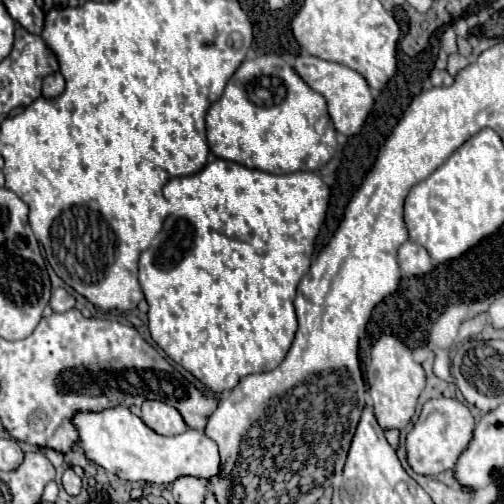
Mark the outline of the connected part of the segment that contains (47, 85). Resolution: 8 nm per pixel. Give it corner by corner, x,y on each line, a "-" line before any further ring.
54,72
54,74
46,76
46,80
44,80
44,84
42,84
42,96
48,98
48,100
58,98
58,96
64,92
64,88
66,88
64,76
62,76
60,72

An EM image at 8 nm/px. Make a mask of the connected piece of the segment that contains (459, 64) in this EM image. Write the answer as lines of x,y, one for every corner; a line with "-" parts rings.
450,54
448,56
448,72
452,74
452,76
456,76
462,68
466,68
470,64
470,60
468,58
464,58
464,56
460,56
460,54

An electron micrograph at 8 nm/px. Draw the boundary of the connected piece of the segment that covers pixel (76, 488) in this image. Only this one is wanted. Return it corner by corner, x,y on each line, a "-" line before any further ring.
68,468
68,470
64,472
64,476
62,476
62,486
64,486
64,490
66,490
70,496
78,496
78,494
82,492
82,480
80,480
80,476
78,476
72,468

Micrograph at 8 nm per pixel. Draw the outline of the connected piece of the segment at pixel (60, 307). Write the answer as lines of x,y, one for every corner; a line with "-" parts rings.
58,288
52,292
52,298
50,298
50,308
54,312
66,312
70,308
74,308
74,296
68,294
64,288

